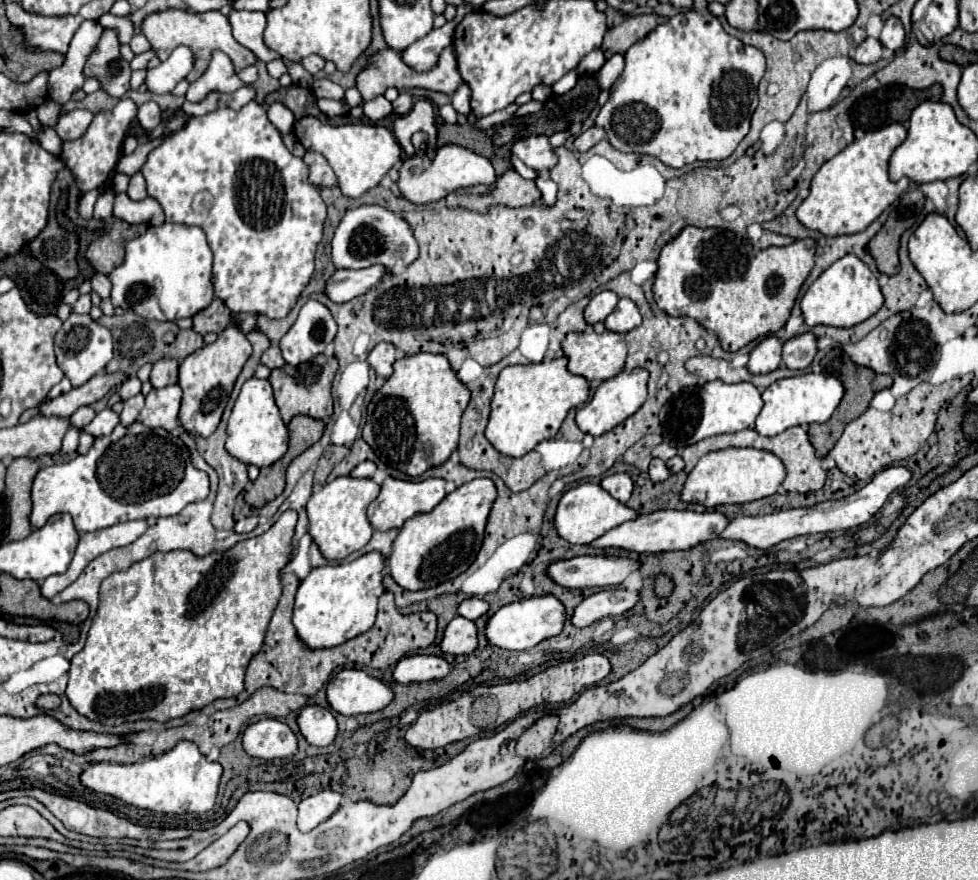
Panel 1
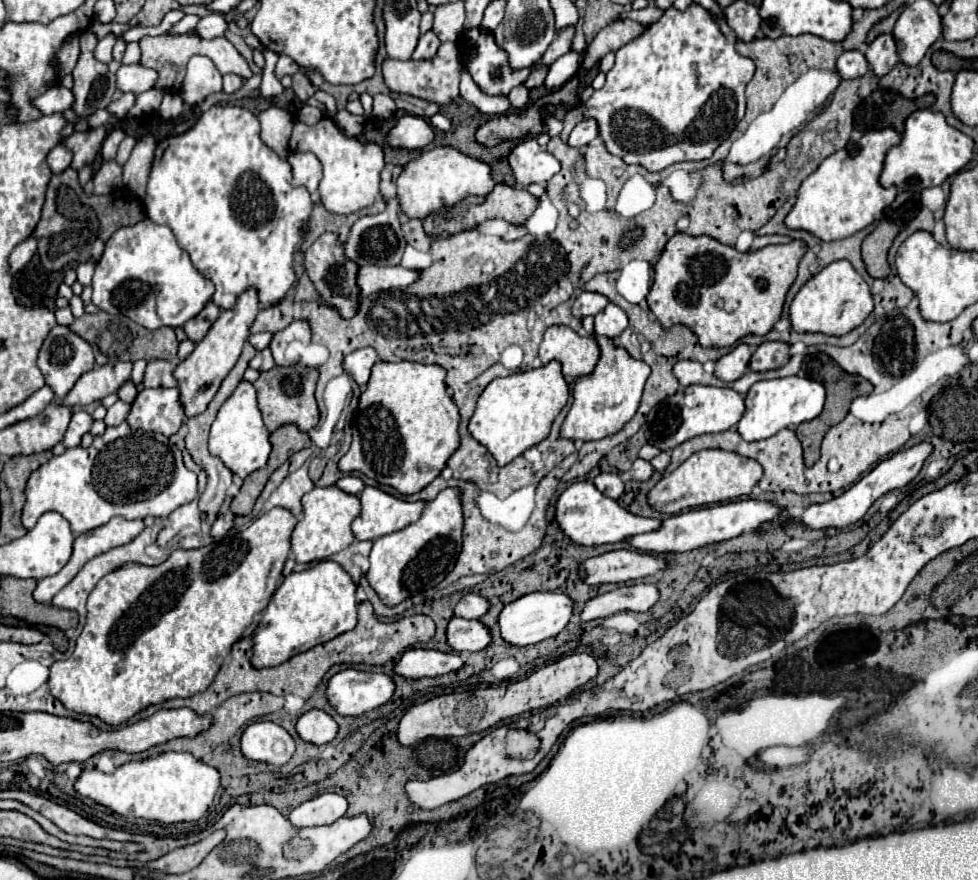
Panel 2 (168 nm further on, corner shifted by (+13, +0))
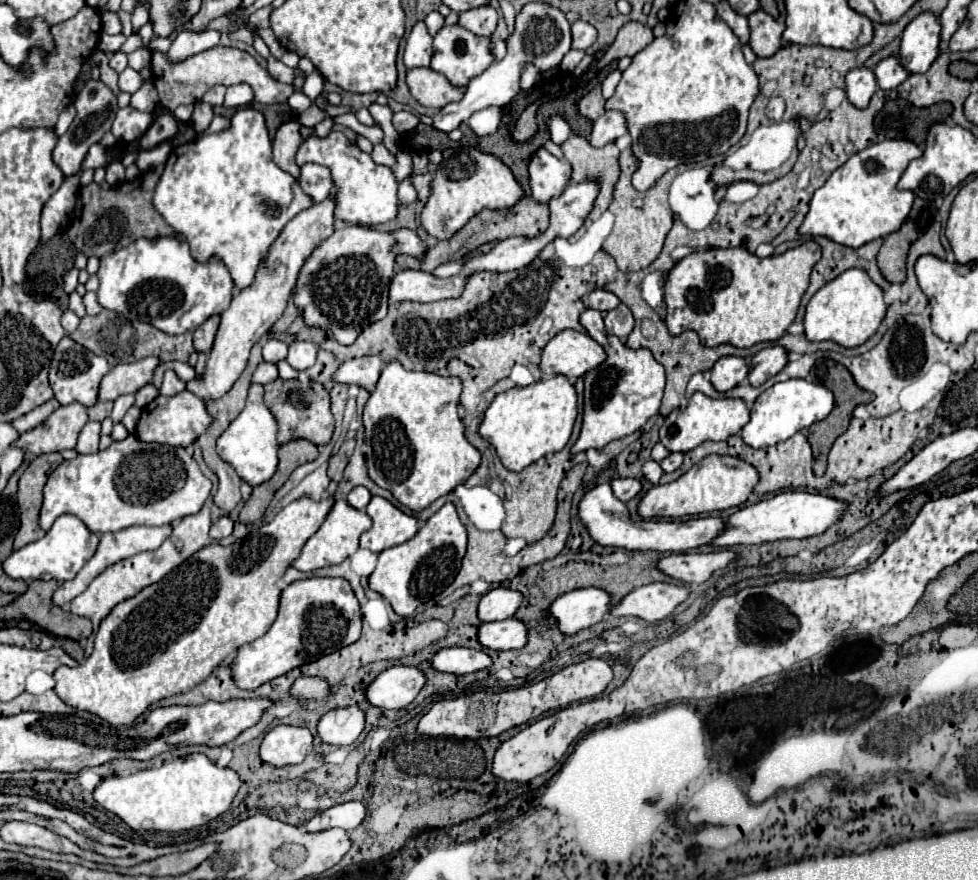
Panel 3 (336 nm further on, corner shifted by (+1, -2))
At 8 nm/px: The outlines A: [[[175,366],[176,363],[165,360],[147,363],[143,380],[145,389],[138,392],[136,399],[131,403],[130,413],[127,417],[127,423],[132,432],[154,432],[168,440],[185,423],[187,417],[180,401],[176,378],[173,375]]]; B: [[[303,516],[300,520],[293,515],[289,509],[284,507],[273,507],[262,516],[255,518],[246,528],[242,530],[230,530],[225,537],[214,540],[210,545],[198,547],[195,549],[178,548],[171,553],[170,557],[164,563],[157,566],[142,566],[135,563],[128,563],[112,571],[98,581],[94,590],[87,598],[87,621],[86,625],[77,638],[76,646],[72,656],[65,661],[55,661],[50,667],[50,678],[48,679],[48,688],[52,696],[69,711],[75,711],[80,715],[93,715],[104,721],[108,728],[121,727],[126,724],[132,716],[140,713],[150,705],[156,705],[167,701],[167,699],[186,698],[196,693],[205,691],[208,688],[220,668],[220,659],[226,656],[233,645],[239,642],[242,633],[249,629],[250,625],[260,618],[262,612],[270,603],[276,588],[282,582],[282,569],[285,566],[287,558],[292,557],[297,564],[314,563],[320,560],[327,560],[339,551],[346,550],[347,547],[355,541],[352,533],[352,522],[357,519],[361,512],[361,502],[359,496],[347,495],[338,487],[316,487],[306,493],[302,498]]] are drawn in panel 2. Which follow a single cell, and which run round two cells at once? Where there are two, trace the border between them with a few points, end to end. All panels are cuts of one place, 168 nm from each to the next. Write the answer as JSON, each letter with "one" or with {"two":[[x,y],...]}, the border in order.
{"A":{"two":[[177,386],[161,387],[145,388]]},"B":{"two":[[298,520],[290,535],[290,553],[292,556]]}}

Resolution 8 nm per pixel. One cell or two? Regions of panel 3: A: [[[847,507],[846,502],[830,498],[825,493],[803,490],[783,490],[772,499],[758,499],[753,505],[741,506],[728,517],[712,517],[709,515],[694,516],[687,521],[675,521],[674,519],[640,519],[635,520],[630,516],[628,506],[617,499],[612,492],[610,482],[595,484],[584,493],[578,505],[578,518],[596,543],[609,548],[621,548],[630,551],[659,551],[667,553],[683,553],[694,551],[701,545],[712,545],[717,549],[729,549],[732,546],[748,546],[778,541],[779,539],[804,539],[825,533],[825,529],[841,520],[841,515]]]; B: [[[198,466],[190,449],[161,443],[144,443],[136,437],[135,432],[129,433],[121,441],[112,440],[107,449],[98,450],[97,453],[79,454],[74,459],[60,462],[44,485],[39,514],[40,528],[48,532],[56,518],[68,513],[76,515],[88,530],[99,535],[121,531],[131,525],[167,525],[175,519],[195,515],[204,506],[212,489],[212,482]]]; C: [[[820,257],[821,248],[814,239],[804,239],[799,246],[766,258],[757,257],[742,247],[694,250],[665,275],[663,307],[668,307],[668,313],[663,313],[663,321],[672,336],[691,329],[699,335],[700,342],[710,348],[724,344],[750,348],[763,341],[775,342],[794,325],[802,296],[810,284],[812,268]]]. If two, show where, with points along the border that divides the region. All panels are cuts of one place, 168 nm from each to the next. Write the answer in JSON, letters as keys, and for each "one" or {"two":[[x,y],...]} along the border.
{"A":{"two":[[724,517],[724,527],[711,541],[711,544]]},"B":"one","C":"one"}

